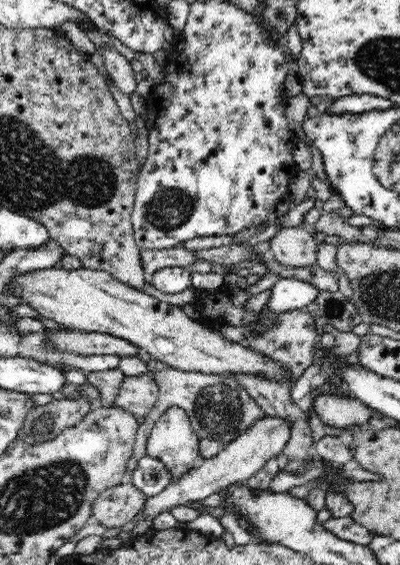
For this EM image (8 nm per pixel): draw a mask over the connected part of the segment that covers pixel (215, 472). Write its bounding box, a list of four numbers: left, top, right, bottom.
[132,416,291,536]

